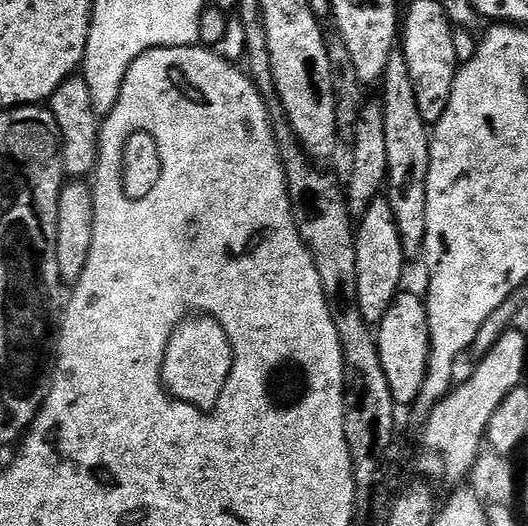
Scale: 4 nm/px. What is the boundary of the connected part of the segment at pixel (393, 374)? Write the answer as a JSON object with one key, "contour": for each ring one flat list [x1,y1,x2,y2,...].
{"contour":[[397,294,396,300,382,317,375,332,376,348,390,383,392,401,397,408,411,408,420,395,422,385,428,376,428,358,430,357,430,329,428,328,428,309,423,298,416,295]]}

